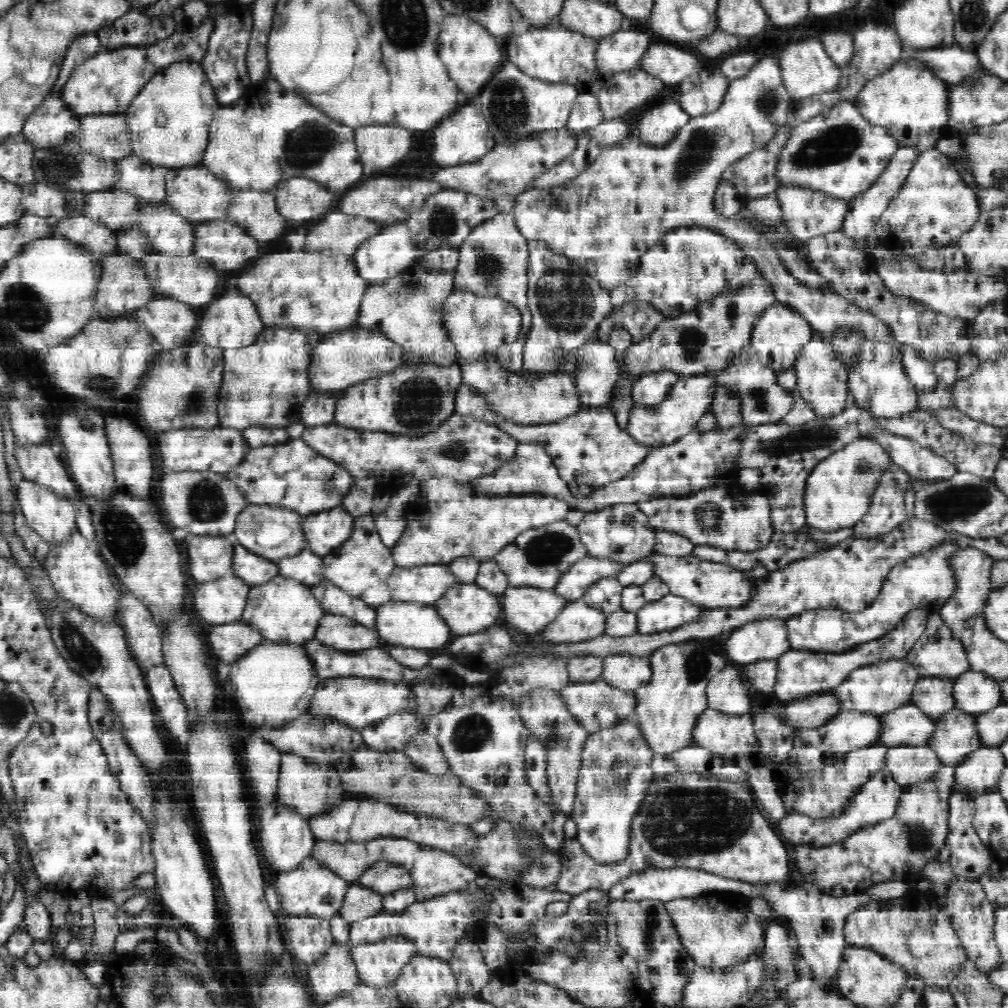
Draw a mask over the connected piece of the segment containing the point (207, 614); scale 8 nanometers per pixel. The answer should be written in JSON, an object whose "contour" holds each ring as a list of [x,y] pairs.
{"contour":[[[232,572],[207,579],[194,585],[194,608],[210,626],[236,622],[242,619],[250,588],[249,583]]]}

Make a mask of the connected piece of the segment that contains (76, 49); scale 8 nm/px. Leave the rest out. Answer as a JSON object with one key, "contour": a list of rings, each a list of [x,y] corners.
{"contour":[[[86,33],[74,39],[66,49],[53,90],[60,93],[63,84],[70,78],[71,71],[74,70],[79,63],[86,62],[86,59],[90,58],[91,55],[95,55],[100,50],[102,50],[101,42],[94,33]]]}

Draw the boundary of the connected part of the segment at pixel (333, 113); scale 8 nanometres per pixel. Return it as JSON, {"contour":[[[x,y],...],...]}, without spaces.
{"contour":[[[356,54],[356,66],[346,82],[342,82],[336,90],[328,94],[308,94],[308,102],[328,114],[330,118],[358,128],[360,126],[382,124],[394,120],[394,110],[390,108],[390,84],[388,84],[388,70],[382,60],[372,60],[374,54]]]}

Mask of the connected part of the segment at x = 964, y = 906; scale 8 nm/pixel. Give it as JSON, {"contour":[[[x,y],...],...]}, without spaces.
{"contour":[[[939,859],[930,861],[920,871],[923,877],[933,882],[935,905],[940,907],[945,915],[950,918],[954,930],[957,931],[958,938],[961,939],[968,959],[972,959],[982,971],[989,972],[1000,968],[1004,962],[993,937],[997,906],[988,901],[983,886],[976,879],[956,876],[952,867]]]}

